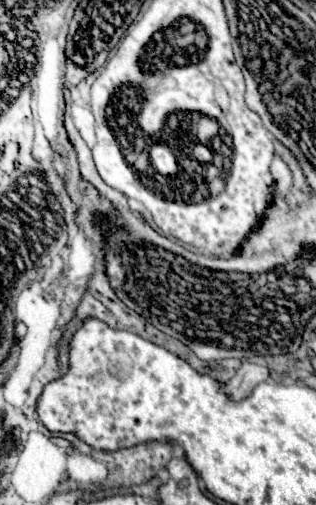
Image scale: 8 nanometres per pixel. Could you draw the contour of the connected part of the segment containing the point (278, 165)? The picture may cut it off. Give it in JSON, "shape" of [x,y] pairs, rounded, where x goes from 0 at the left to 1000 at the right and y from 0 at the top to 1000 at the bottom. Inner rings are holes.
{"shape":[[[880,307],[861,319],[861,347],[867,347],[867,358],[873,358],[880,382],[892,390],[905,390],[918,382],[918,370],[924,370],[924,343],[918,343],[918,335],[905,331],[905,323]]]}

